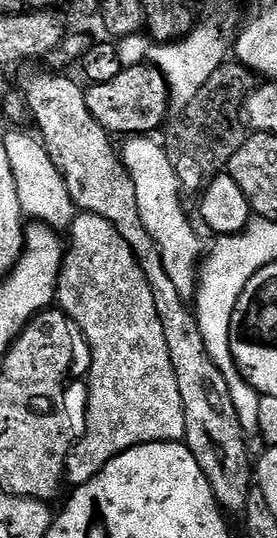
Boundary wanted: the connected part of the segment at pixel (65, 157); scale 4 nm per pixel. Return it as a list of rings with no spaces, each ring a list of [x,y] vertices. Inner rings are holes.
[[[36,63],[23,66],[20,73],[19,92],[24,98],[27,112],[36,120],[40,128],[39,136],[44,143],[44,150],[50,155],[54,167],[62,175],[66,183],[66,191],[70,199],[76,204],[77,210],[93,213],[116,228],[118,235],[126,239],[130,251],[138,259],[142,267],[142,275],[146,275],[146,283],[150,283],[150,291],[154,294],[154,308],[158,311],[158,319],[162,319],[162,331],[166,334],[166,347],[170,351],[170,363],[174,363],[174,379],[178,379],[178,391],[182,394],[182,407],[186,415],[186,431],[184,441],[188,450],[198,459],[198,467],[202,467],[202,475],[210,483],[214,491],[214,499],[220,504],[225,514],[243,514],[250,495],[254,488],[254,461],[248,458],[248,445],[242,423],[238,423],[238,411],[234,411],[234,399],[230,399],[230,387],[226,387],[226,379],[222,371],[218,371],[214,359],[210,359],[210,351],[206,351],[206,339],[202,339],[202,327],[198,327],[193,306],[182,295],[178,295],[166,266],[162,264],[162,251],[158,251],[158,243],[146,227],[142,227],[142,215],[138,215],[138,195],[134,195],[134,183],[124,168],[124,163],[119,152],[112,150],[113,138],[90,115],[90,107],[86,107],[85,86],[79,80],[71,81],[60,71],[43,67]]]

